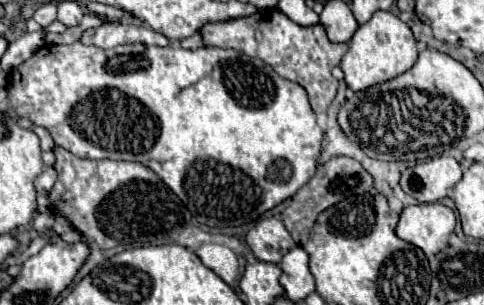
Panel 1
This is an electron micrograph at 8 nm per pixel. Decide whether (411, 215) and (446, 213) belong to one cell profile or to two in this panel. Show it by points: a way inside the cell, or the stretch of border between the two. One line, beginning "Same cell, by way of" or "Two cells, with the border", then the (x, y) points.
Same cell, by way of (429, 221)

